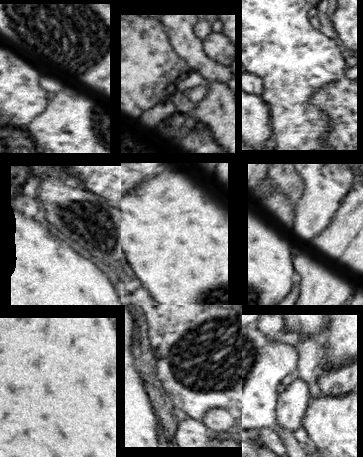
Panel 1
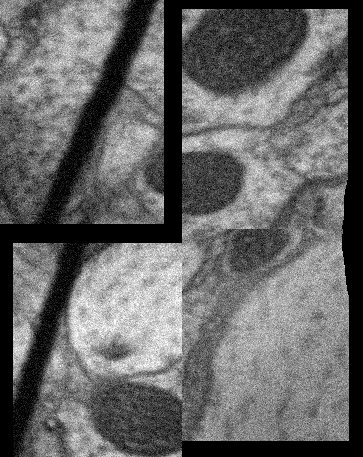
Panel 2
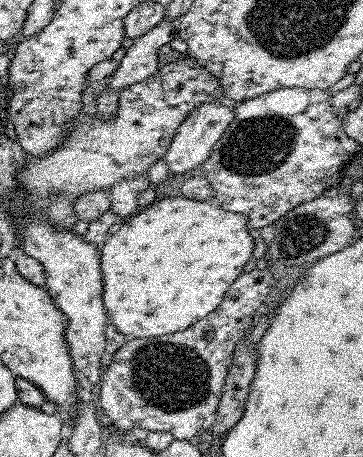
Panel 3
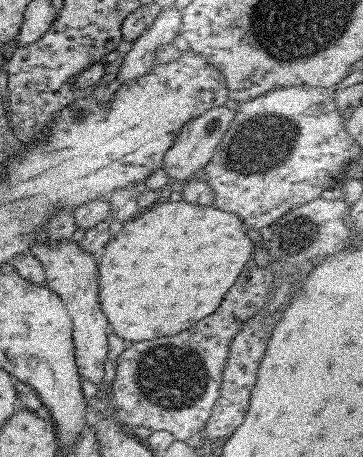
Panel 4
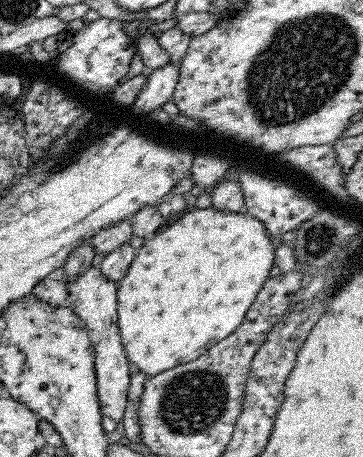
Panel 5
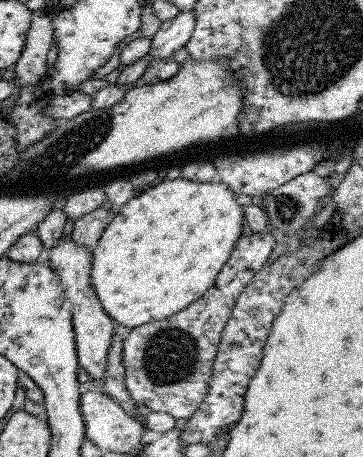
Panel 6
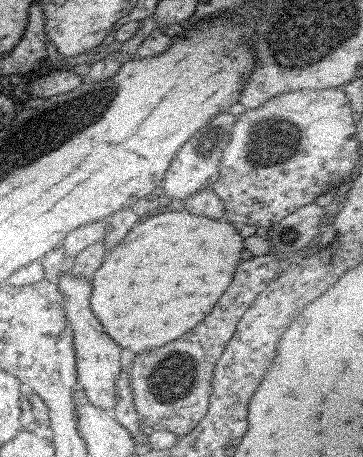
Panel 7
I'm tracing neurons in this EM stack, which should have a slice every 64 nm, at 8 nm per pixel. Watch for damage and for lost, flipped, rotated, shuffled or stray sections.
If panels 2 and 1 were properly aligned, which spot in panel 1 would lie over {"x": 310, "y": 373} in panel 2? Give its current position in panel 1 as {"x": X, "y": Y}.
{"x": 19, "y": 359}

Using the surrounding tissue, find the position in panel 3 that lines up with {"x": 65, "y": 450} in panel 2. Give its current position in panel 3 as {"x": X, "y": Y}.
{"x": 96, "y": 407}

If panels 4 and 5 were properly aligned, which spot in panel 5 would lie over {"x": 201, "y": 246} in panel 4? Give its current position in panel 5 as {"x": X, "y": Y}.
{"x": 225, "y": 257}

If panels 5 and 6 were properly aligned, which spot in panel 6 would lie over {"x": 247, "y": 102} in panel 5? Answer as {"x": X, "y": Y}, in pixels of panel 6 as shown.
{"x": 258, "y": 63}

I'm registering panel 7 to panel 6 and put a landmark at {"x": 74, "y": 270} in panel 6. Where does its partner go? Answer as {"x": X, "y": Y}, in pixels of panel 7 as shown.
{"x": 77, "y": 290}

